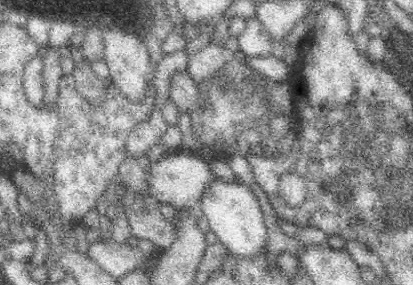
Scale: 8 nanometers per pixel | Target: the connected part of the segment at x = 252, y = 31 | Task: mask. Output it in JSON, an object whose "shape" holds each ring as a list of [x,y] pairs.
{"shape":[[[255,16],[245,20],[246,25],[238,35],[240,50],[249,58],[272,54],[272,36]]]}

